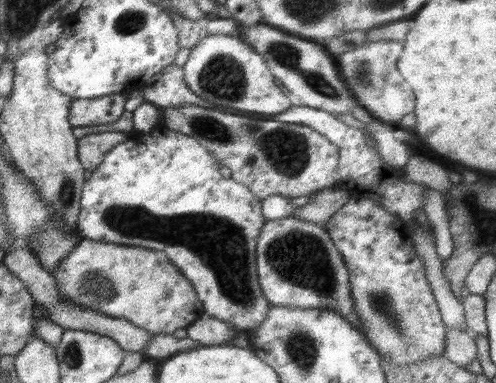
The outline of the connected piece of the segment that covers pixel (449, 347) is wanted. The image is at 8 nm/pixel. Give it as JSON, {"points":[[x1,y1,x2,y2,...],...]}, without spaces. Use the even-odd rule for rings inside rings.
{"points":[[446,327,446,346,444,355,450,361,465,367,477,358,475,334,470,335,468,329,452,329]]}

